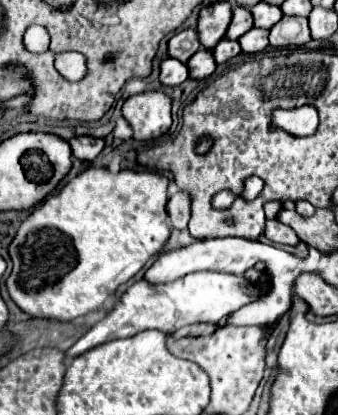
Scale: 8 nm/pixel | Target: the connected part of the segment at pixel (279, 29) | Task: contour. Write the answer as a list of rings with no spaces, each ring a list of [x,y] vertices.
[[[282,17],[270,29],[270,47],[288,47],[288,45],[306,45],[312,41],[308,19],[304,17]]]

